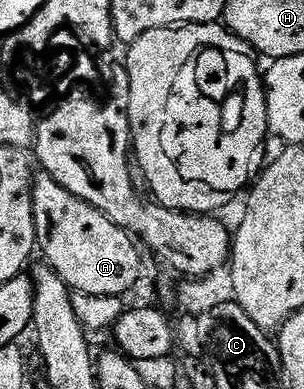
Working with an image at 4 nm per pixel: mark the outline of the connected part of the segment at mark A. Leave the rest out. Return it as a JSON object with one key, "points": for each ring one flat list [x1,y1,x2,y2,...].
{"points":[[45,172,34,175,34,191,32,192,32,216,36,224,36,246,43,254,45,265,50,266,59,274,71,291,92,296,108,296,117,299,134,287,143,273,142,258,138,255,135,239,121,230,108,216,104,216,96,208,92,208,84,200,72,196,68,188,56,184,52,176]]}

